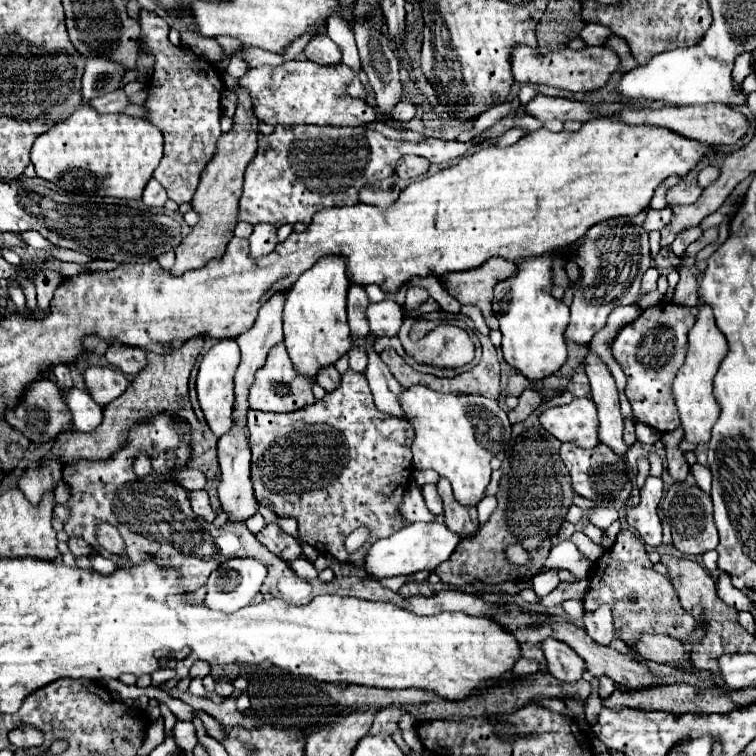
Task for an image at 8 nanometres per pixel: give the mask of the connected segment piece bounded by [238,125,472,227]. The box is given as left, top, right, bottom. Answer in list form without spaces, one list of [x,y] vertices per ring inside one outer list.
[[[276,125],[272,135],[260,135],[258,139],[258,153],[252,159],[252,163],[246,169],[246,181],[244,181],[244,193],[240,199],[240,221],[258,225],[258,223],[270,223],[276,227],[282,227],[286,223],[306,223],[310,225],[314,213],[328,209],[328,207],[348,207],[358,203],[358,191],[368,185],[376,183],[380,179],[390,177],[396,171],[396,163],[404,155],[418,155],[428,159],[430,163],[446,163],[456,157],[462,157],[468,153],[472,143],[458,143],[458,141],[442,141],[424,137],[420,141],[396,141],[388,139],[382,133],[368,129],[368,127],[316,127],[316,125],[304,125],[304,127],[284,127]]]

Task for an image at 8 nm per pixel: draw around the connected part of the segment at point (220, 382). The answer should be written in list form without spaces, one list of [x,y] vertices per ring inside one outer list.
[[[220,339],[214,343],[214,347],[202,357],[200,369],[198,369],[198,401],[202,407],[202,413],[206,417],[206,423],[210,431],[216,437],[222,437],[232,427],[232,407],[234,407],[234,373],[240,363],[240,349],[234,339]]]

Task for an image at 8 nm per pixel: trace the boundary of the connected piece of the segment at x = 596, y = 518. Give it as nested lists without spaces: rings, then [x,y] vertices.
[[[609,506],[596,507],[594,509],[590,509],[590,513],[588,513],[588,519],[590,519],[590,523],[602,530],[608,528],[618,518],[618,511]]]

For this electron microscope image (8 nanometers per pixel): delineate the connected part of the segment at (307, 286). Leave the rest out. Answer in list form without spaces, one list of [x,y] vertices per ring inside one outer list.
[[[324,257],[312,269],[302,273],[286,295],[284,305],[284,345],[298,375],[316,379],[318,371],[334,365],[352,347],[346,321],[348,293],[346,265],[342,257]]]

